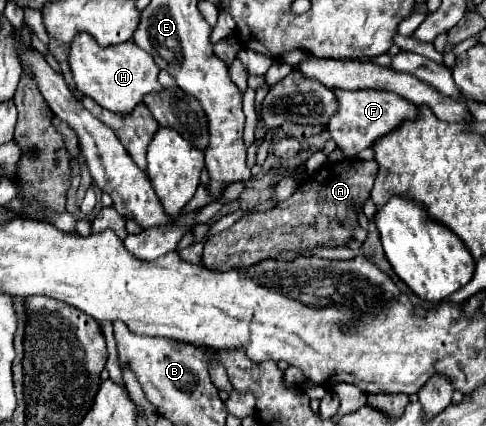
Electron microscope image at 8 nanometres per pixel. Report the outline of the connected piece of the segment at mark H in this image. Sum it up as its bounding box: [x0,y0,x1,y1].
[69,33,163,113]

